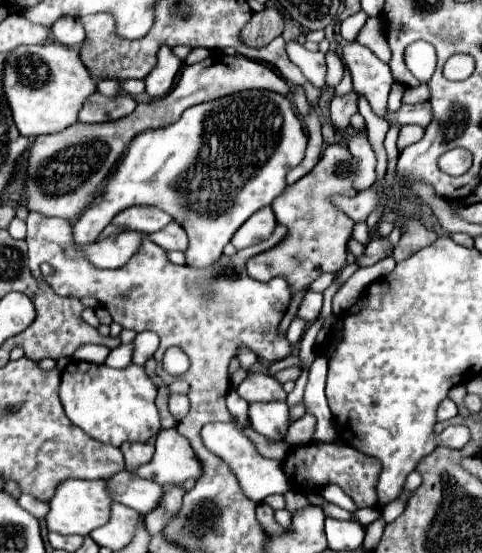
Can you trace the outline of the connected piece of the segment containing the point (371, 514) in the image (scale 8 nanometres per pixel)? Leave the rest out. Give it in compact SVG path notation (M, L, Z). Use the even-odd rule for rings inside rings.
M371 507L371 509L357 509L355 511L355 521L361 523L363 527L367 527L369 523L373 523L375 519L381 517L381 511L377 507Z

